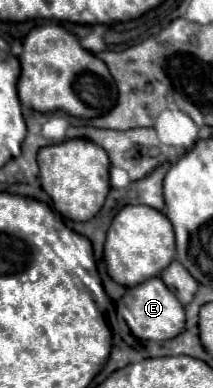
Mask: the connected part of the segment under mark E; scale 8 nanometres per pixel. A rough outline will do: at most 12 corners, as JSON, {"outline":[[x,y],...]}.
{"outline":[[161,277],[127,289],[117,311],[141,341],[185,329],[183,305]]}

